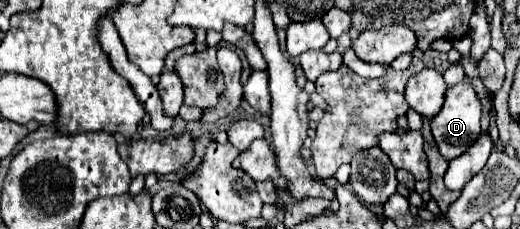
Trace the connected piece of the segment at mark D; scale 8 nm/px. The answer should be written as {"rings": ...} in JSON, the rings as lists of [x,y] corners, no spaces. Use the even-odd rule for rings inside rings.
{"rings":[[[462,81],[446,91],[444,107],[430,121],[434,141],[436,141],[444,159],[452,161],[452,159],[460,157],[464,151],[468,151],[468,147],[480,137],[480,117],[482,117],[482,105],[480,105],[476,91],[470,87],[470,83]]]}

